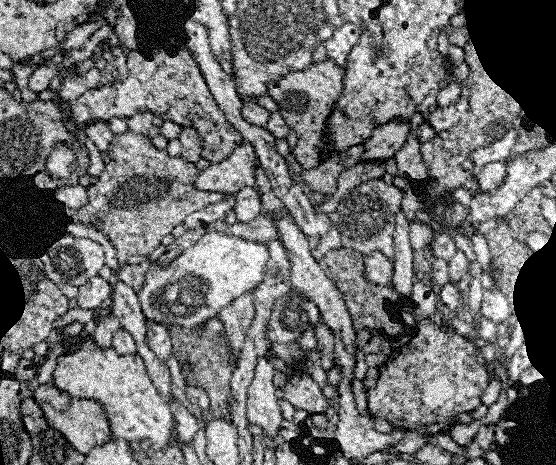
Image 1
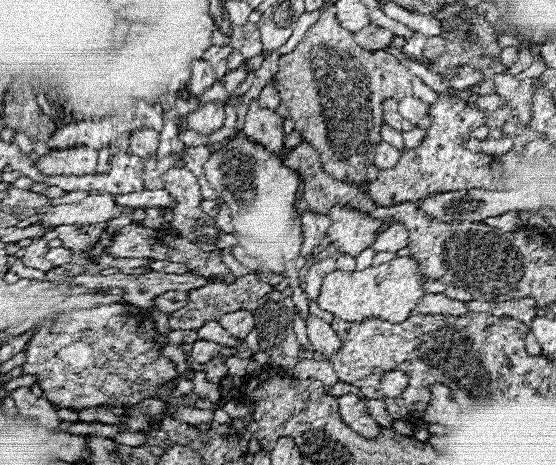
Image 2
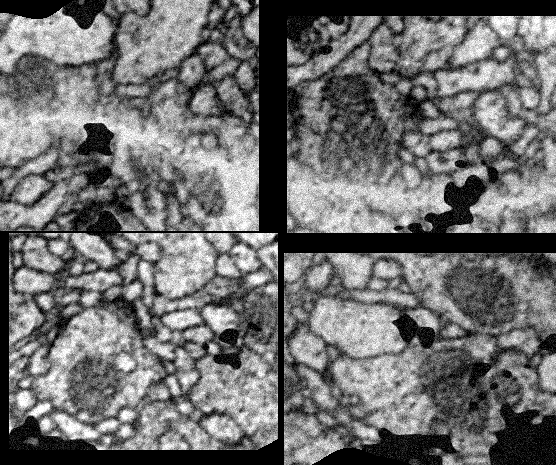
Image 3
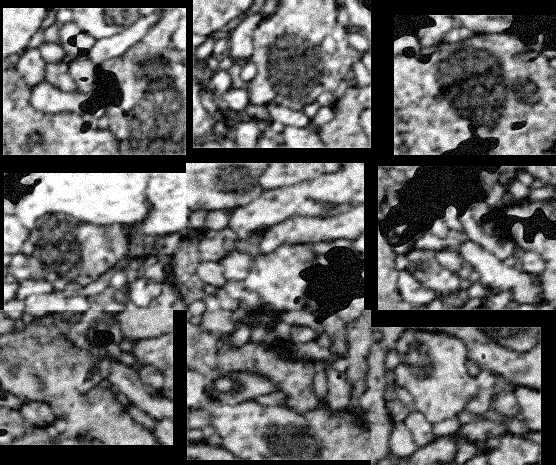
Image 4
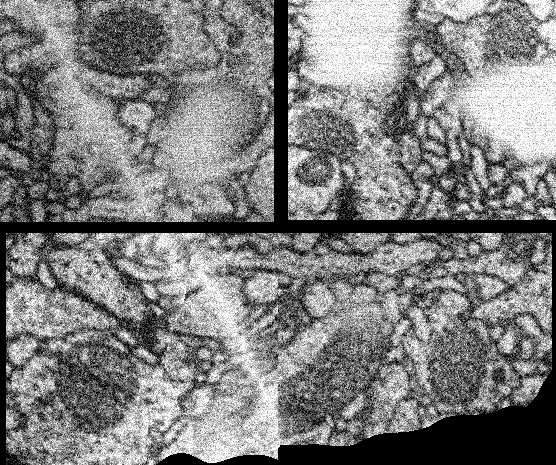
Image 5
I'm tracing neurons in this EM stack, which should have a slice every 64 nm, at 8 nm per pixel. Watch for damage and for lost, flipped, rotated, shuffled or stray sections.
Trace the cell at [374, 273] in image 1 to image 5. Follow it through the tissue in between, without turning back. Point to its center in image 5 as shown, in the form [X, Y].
[318, 299]

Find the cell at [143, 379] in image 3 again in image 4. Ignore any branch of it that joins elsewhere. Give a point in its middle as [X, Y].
[292, 70]

